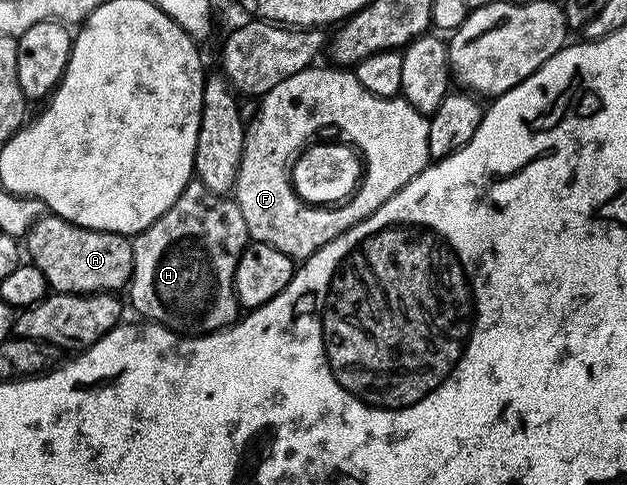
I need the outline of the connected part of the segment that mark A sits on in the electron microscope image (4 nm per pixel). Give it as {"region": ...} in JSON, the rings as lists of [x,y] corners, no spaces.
{"region":[[[46,215],[34,222],[23,237],[23,249],[32,265],[43,271],[54,293],[117,293],[128,286],[133,275],[133,247],[126,234],[79,227],[61,217]]]}

